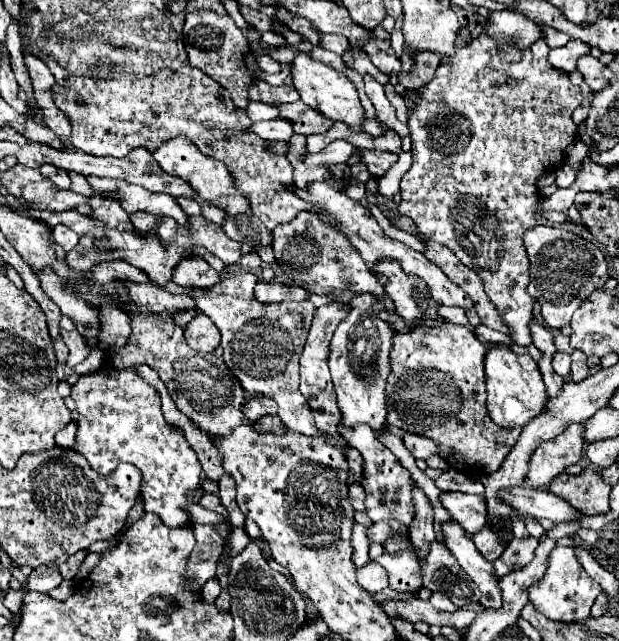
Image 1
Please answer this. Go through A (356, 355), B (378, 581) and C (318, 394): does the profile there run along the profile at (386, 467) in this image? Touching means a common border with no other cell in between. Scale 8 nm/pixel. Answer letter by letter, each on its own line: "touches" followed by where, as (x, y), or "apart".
A: touches (361, 424)
B: apart
C: touches (340, 434)

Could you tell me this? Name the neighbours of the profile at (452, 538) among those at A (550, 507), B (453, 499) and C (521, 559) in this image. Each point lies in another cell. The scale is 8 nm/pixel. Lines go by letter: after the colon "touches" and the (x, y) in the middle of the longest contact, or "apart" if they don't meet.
A: apart
B: touches (461, 526)
C: touches (493, 573)

